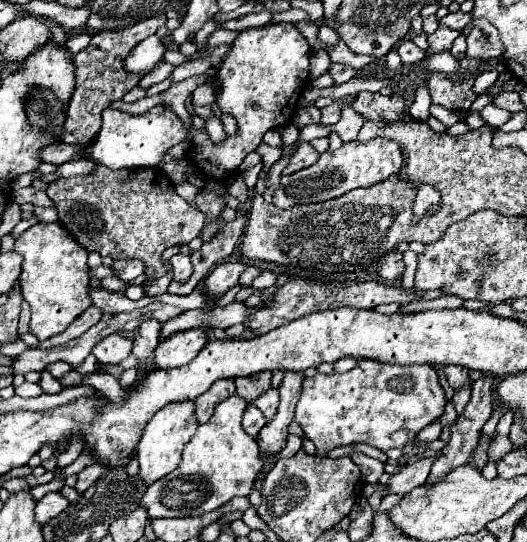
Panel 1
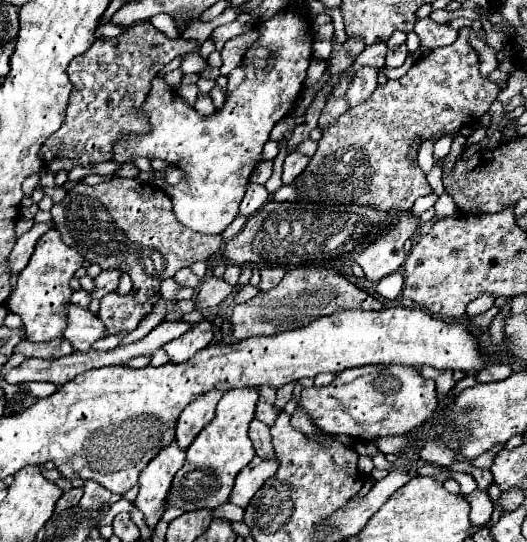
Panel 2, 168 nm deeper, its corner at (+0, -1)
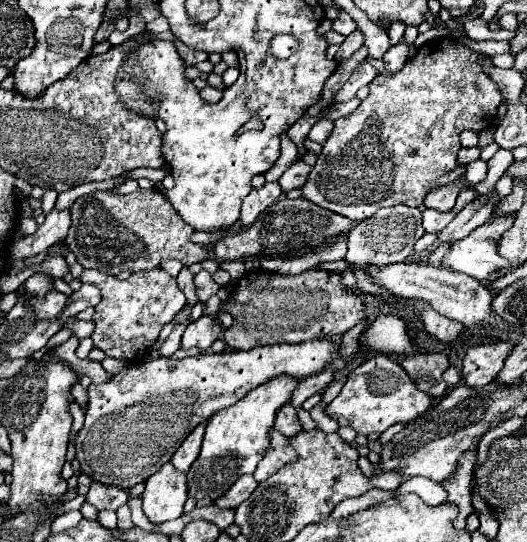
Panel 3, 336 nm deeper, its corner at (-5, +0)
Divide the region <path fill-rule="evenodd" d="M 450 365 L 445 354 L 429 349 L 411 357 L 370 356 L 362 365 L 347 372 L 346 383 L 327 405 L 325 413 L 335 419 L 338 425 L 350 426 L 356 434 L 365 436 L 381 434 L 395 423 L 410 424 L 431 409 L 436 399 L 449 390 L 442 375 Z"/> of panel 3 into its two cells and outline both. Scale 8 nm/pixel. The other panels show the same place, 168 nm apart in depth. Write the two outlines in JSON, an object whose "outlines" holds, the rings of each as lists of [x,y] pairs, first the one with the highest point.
{"outlines":[[[[429,349],[411,357],[397,357],[398,363],[420,391],[439,399],[449,390],[442,375],[451,363],[445,354]]],[[[382,354],[369,357],[362,365],[347,372],[346,383],[340,393],[325,409],[326,415],[332,417],[338,425],[350,426],[356,434],[368,436],[371,433],[383,433],[395,423],[410,424],[426,413],[436,402],[430,394],[420,391],[397,358]]]]}

